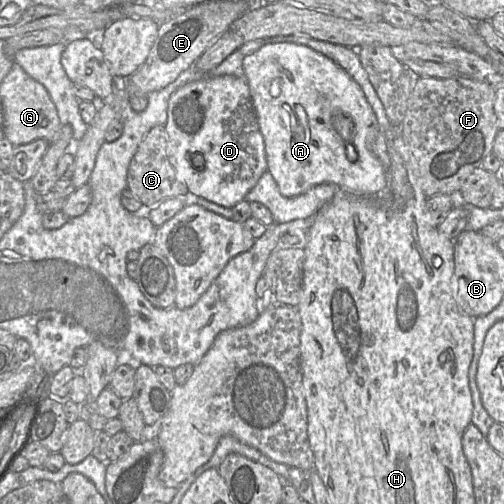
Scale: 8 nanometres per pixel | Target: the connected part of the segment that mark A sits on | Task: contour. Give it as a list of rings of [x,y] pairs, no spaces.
[[[288,42],[265,44],[256,52],[247,55],[243,59],[242,65],[244,69],[244,78],[249,86],[257,124],[264,140],[267,169],[276,181],[283,196],[293,198],[305,193],[310,188],[323,183],[331,183],[341,190],[364,196],[374,196],[375,194],[385,192],[388,189],[388,174],[372,151],[372,143],[379,131],[376,116],[360,86],[343,68],[333,60],[307,46]]]

